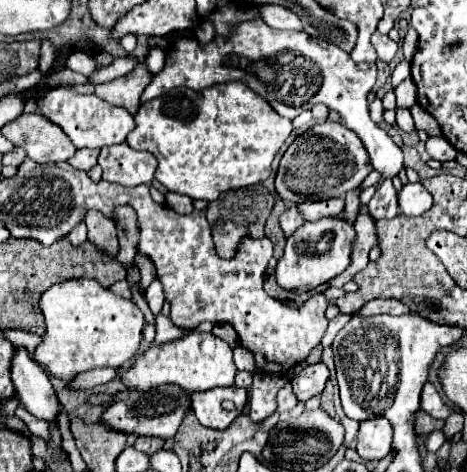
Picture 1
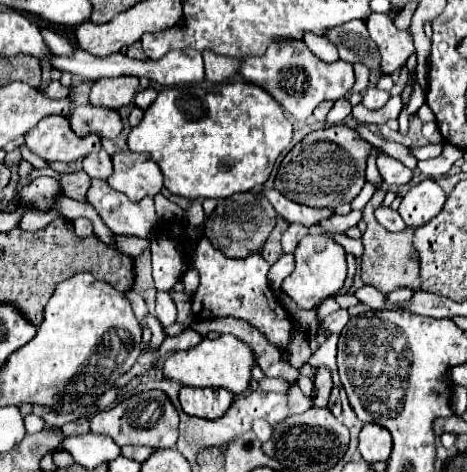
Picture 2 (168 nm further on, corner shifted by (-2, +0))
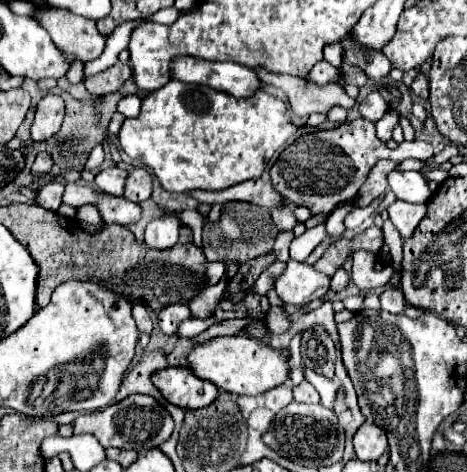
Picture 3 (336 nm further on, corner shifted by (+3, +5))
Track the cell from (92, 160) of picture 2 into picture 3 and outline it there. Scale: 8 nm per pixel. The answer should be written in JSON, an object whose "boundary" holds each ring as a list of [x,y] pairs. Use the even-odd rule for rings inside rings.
{"boundary":[[[105,168],[103,172],[99,172],[95,176],[95,184],[99,186],[99,190],[111,194],[111,196],[123,196],[123,186],[127,180],[127,170],[121,168]]]}

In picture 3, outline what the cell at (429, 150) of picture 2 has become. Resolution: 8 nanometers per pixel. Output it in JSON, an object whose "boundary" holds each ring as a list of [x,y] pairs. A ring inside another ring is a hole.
{"boundary":[[[357,118],[353,122],[343,122],[333,130],[319,130],[303,134],[295,140],[295,144],[287,146],[277,162],[273,164],[271,184],[273,188],[291,204],[309,208],[311,216],[329,216],[339,204],[355,200],[359,188],[367,180],[371,168],[379,160],[403,162],[407,158],[429,160],[433,156],[431,144],[423,140],[401,142],[395,150],[389,150],[385,142],[381,142],[375,134],[375,124]]]}

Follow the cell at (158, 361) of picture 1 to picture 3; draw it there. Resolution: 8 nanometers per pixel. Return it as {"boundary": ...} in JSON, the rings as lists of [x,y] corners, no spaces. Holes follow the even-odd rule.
{"boundary":[[[235,334],[235,336],[217,336],[189,354],[189,368],[213,382],[217,388],[237,394],[237,396],[257,396],[269,388],[285,384],[289,380],[289,352],[277,350],[257,338]]]}

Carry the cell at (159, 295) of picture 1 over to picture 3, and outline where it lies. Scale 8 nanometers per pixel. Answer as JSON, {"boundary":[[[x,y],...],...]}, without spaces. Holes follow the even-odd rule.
{"boundary":[[[173,304],[169,308],[163,308],[157,316],[159,320],[159,328],[167,334],[167,336],[177,336],[177,328],[183,320],[191,318],[191,312],[185,304]]]}

